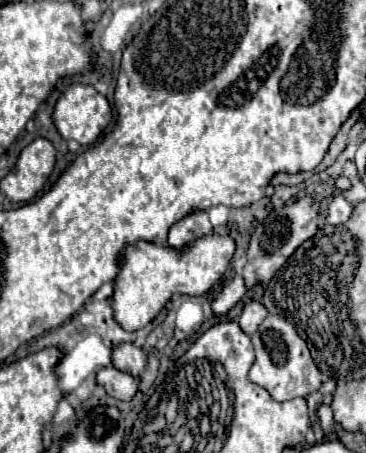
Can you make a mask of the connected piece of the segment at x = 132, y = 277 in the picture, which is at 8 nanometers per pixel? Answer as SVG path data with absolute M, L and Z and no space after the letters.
M209 233L195 239L191 245L173 249L169 245L155 245L137 241L125 247L125 263L115 281L113 311L115 319L127 329L141 329L151 323L173 295L205 295L215 283L221 281L237 245L229 235Z

